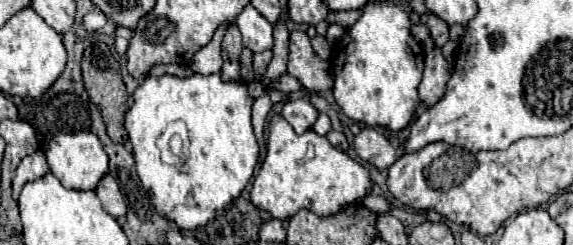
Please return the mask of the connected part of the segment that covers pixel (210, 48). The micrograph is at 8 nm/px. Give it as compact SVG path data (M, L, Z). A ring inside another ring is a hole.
M221 26L217 30L217 34L213 36L213 40L203 46L195 56L193 56L193 72L197 74L213 74L213 72L219 72L221 70L221 40L223 40L223 32L225 32L225 26Z

